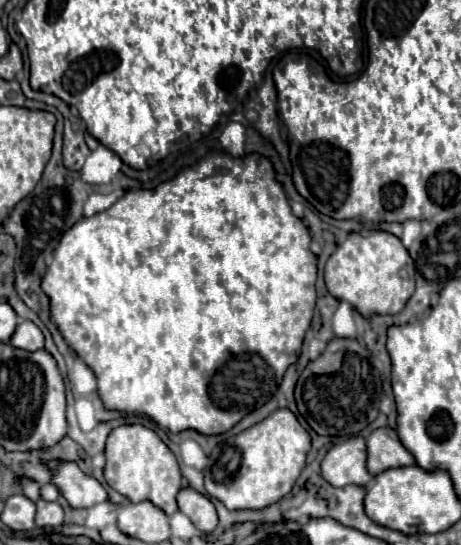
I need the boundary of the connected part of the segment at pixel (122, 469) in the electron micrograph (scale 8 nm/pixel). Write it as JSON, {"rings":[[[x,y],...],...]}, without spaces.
{"rings":[[[120,425],[112,429],[106,441],[104,455],[106,455],[104,479],[112,489],[116,489],[132,503],[150,499],[166,515],[178,511],[176,493],[180,491],[180,479],[182,479],[180,467],[174,453],[152,429],[144,425]]]}

